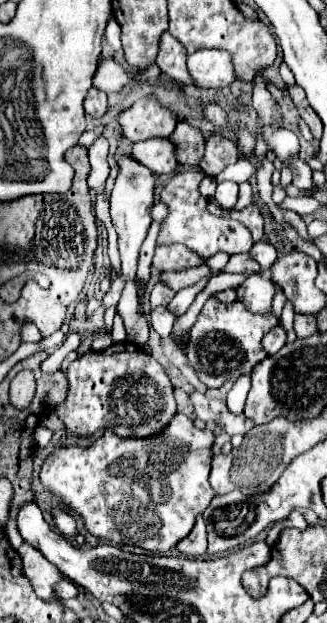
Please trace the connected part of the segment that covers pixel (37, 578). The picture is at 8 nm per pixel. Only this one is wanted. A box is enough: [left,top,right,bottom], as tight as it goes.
[17,542,63,602]

